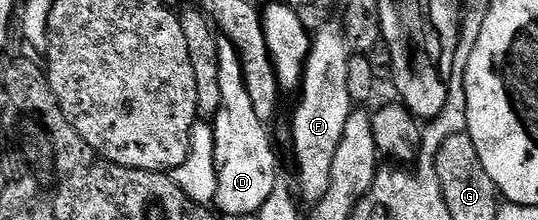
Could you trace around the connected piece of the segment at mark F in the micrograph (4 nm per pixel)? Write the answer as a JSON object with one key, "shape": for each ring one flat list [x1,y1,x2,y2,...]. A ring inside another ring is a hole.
{"shape":[[340,21,327,23,318,34,316,31,312,35,309,59,305,61,305,75,301,78,301,99,293,114,293,154,297,157,295,190,302,203,315,204,324,196,335,151,339,149,339,140,343,140,343,128,347,128,349,115,355,109,355,103,347,92,347,64,350,57,349,43,345,41,345,30]]}

